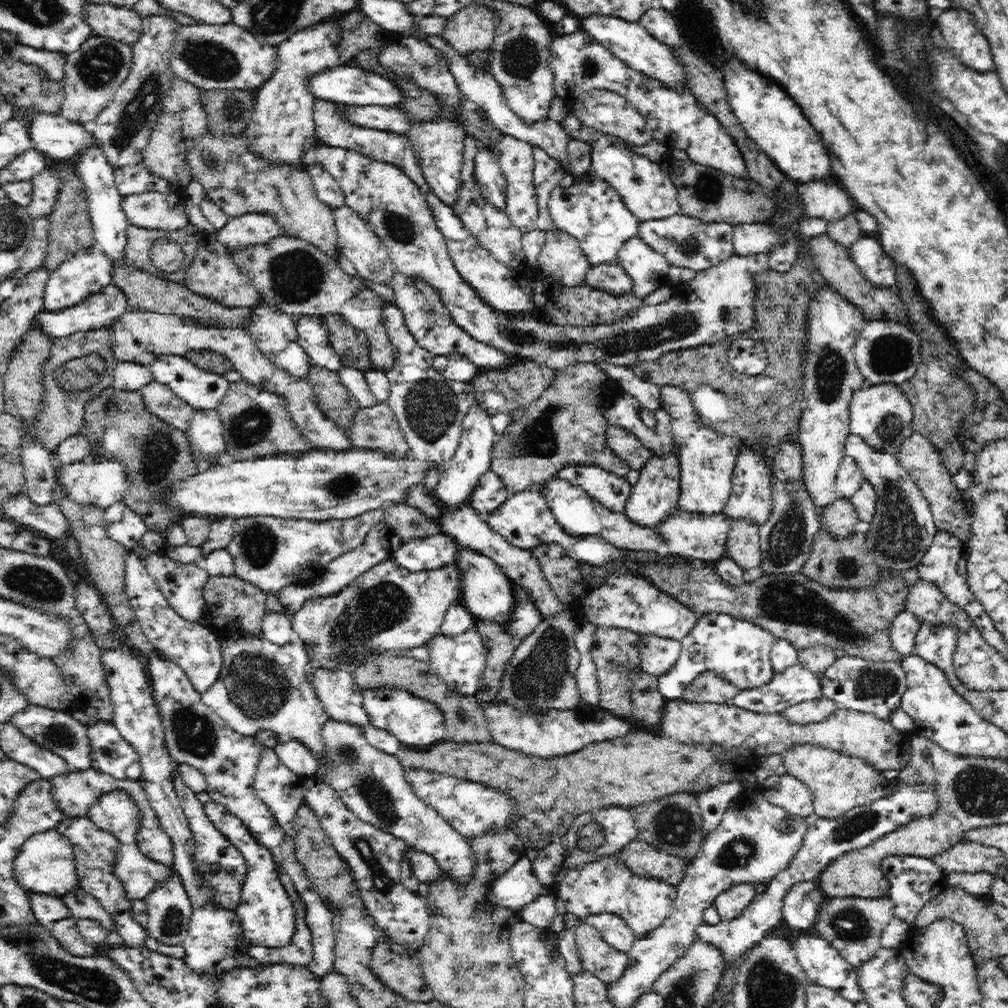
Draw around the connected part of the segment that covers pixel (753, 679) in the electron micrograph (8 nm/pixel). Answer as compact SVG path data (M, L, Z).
M702 613L696 620L696 626L688 633L681 641L682 649L676 664L657 678L658 690L666 700L682 698L684 689L689 689L693 680L706 671L714 671L740 691L760 688L775 676L771 661L775 637L760 625L730 614Z

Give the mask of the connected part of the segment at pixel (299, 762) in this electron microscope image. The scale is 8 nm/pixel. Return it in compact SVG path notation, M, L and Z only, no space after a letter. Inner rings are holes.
M296 739L286 740L274 746L271 750L280 756L280 761L297 775L314 776L318 772L319 764L316 757L306 749L302 742Z

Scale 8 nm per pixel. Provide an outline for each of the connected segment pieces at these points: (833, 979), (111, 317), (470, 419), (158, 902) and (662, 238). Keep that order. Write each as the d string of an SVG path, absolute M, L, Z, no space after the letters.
M786 926L786 929L786 937L789 940L789 944L791 944L791 950L801 964L801 968L804 970L810 983L834 989L840 996L854 1004L855 1002L865 1000L864 995L861 994L858 976L856 975L857 967L853 967L846 962L828 940L818 935L818 931L815 928L792 929L792 927L787 928Z
M110 283L108 286L101 288L99 293L89 296L78 306L64 308L64 311L59 312L50 312L43 309L34 316L31 329L38 329L38 332L56 338L67 337L80 331L111 327L118 316L122 316L127 310L131 310L128 306L128 296L120 287Z
M475 403L468 409L463 420L463 432L458 448L452 460L446 464L443 474L440 474L436 488L431 491L438 506L454 508L456 505L466 504L475 492L480 476L490 471L490 462L493 458L493 446L496 432L492 426L491 414L485 408Z
M172 866L168 868L172 876L168 876L145 897L149 915L146 929L148 936L168 946L178 946L183 944L188 934L193 902L180 873Z
M676 214L660 220L647 220L639 223L637 236L656 252L664 255L671 266L689 268L691 271L703 271L720 264L720 261L733 256L732 236L734 226L724 221L704 222L700 219Z

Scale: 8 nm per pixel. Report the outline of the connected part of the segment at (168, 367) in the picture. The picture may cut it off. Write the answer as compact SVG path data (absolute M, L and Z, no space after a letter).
M164 355L158 357L149 368L153 379L168 386L182 401L190 404L196 410L214 410L226 397L229 382L220 375L216 375L188 361L186 356Z

